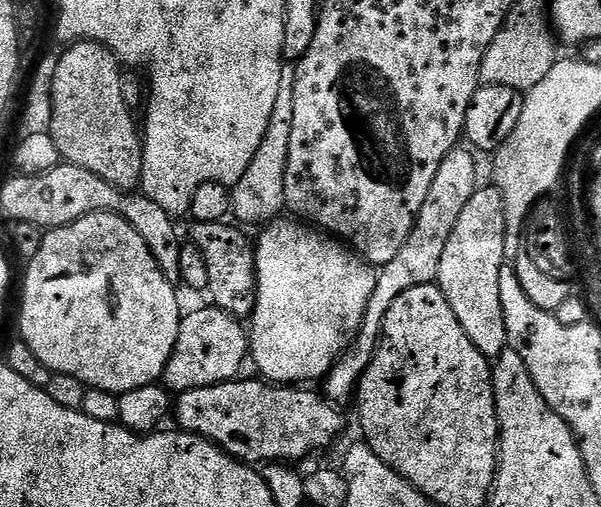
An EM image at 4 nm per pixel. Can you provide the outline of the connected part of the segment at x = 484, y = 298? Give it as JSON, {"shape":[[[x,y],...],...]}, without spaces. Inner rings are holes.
{"shape":[[[495,184],[481,185],[470,196],[466,208],[462,208],[462,216],[458,216],[458,224],[454,224],[454,232],[450,232],[450,240],[446,240],[446,248],[442,252],[442,264],[438,264],[438,276],[435,285],[446,296],[450,308],[454,308],[454,316],[458,316],[458,324],[470,336],[474,348],[482,352],[484,357],[495,360],[503,350],[509,349],[506,336],[506,320],[502,316],[502,296],[498,296],[498,276],[506,265],[504,249],[506,248],[506,208],[502,200],[502,192]]]}

